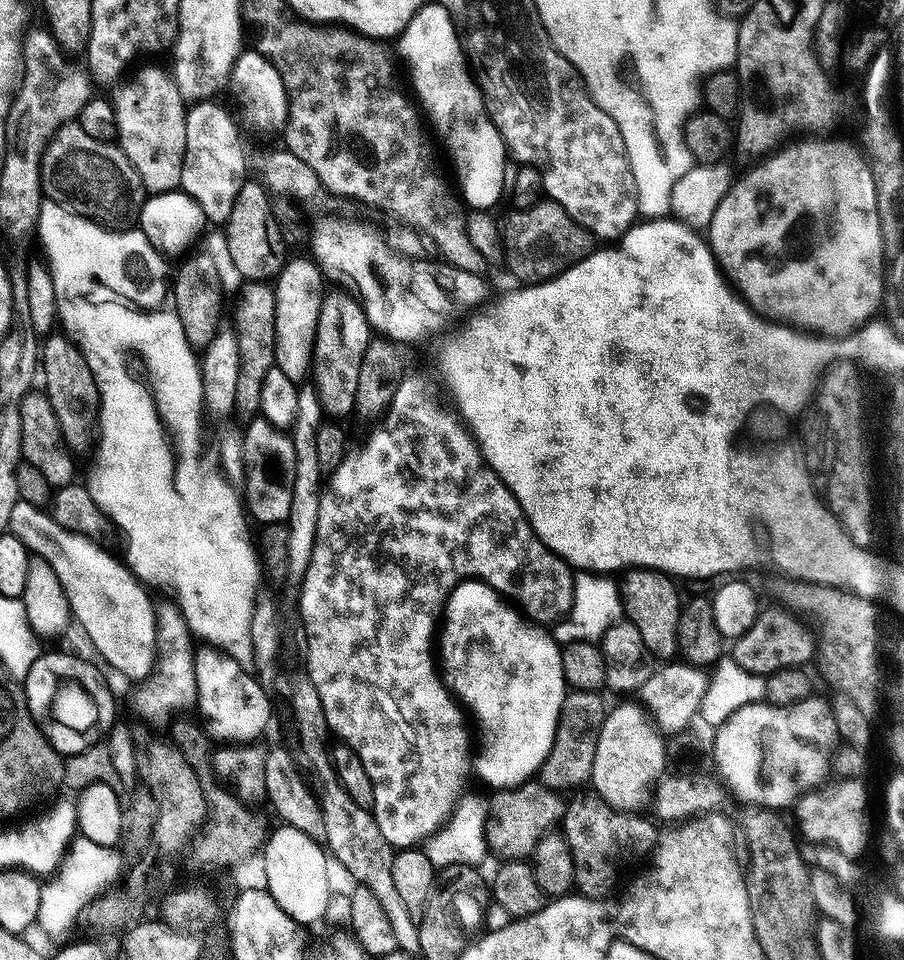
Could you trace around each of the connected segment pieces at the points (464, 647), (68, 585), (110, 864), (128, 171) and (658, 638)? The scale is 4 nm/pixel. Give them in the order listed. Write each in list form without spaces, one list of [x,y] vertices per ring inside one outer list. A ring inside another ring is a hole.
[[[463,580],[448,595],[442,613],[442,627],[438,632],[442,679],[453,697],[471,715],[472,712],[476,715],[481,730],[485,732],[484,749],[478,752],[478,768],[480,764],[481,778],[493,784],[493,789],[514,788],[533,779],[539,773],[546,754],[550,754],[558,714],[566,695],[561,651],[561,645],[547,631],[534,627],[505,597],[480,580]]]
[[[17,500],[10,514],[8,532],[58,573],[75,623],[76,620],[80,623],[101,658],[114,671],[135,682],[147,680],[156,662],[156,608],[148,597],[149,589],[123,559],[115,560],[106,549],[96,545],[95,539],[58,526],[47,511],[42,511],[37,505]]]
[[[85,836],[75,837],[65,853],[57,872],[43,883],[41,887],[41,900],[37,914],[37,927],[50,937],[58,938],[64,935],[79,921],[80,912],[91,904],[98,895],[107,891],[110,885],[121,875],[124,860],[119,851],[113,848],[99,846]]]
[[[69,122],[61,125],[52,135],[52,139],[45,146],[40,159],[40,190],[51,203],[61,204],[87,220],[95,224],[105,226],[120,226],[127,216],[135,217],[142,203],[142,189],[140,179],[128,159],[124,157],[124,151],[115,143],[95,140],[82,130],[79,122]]]
[[[633,568],[623,573],[618,589],[622,597],[622,612],[630,623],[638,626],[645,653],[654,655],[660,662],[668,662],[677,655],[676,627],[682,607],[682,599],[676,593],[673,577],[654,572],[650,568]]]

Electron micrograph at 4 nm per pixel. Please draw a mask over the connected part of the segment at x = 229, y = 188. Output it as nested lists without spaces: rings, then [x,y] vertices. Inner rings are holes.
[[[215,99],[193,103],[184,113],[186,146],[180,188],[202,210],[209,225],[223,225],[234,198],[246,179],[246,153],[239,148],[240,134],[232,116]]]

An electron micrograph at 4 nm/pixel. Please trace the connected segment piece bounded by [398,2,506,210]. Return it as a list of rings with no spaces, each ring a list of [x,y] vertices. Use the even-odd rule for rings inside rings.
[[[426,2],[422,5],[422,7],[418,11],[416,11],[416,13],[414,13],[412,15],[408,25],[404,28],[404,31],[400,33],[400,35],[398,37],[398,43],[400,43],[400,56],[402,59],[404,59],[405,66],[408,67],[408,76],[410,79],[412,79],[413,90],[416,91],[416,96],[414,95],[415,103],[417,105],[419,105],[419,107],[422,109],[422,112],[423,112],[422,107],[424,107],[425,113],[423,112],[423,115],[426,117],[426,120],[427,120],[426,115],[428,115],[428,120],[430,123],[432,123],[433,130],[436,131],[438,135],[440,135],[440,140],[442,143],[444,143],[444,148],[446,151],[448,151],[448,156],[450,159],[452,159],[453,166],[456,167],[456,180],[458,183],[460,183],[460,190],[458,188],[459,195],[460,196],[461,196],[461,194],[464,195],[464,200],[466,203],[469,204],[469,206],[468,206],[469,209],[472,209],[472,210],[492,210],[492,209],[494,209],[493,207],[500,200],[500,195],[503,197],[505,195],[505,192],[506,192],[506,172],[505,172],[505,176],[504,176],[504,156],[505,156],[505,160],[506,160],[506,149],[504,147],[504,140],[501,139],[500,135],[498,134],[498,130],[494,127],[494,125],[492,125],[492,119],[488,117],[488,112],[484,108],[484,95],[482,95],[482,93],[480,92],[480,89],[476,87],[475,79],[474,79],[474,77],[473,77],[473,75],[472,75],[472,73],[471,73],[471,71],[470,71],[470,69],[466,63],[466,57],[464,55],[464,50],[460,46],[460,37],[459,37],[457,30],[456,30],[456,23],[450,18],[450,14],[447,12],[447,10],[445,10],[441,6],[440,3],[438,3],[438,2]]]

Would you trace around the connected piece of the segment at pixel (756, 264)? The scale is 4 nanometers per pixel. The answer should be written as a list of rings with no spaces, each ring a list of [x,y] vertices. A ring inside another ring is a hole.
[[[800,140],[797,144],[787,144],[783,145],[785,148],[781,152],[773,151],[756,162],[761,162],[761,164],[754,165],[741,180],[739,178],[732,180],[728,192],[714,210],[712,221],[708,223],[706,239],[716,257],[716,263],[720,265],[721,272],[731,281],[735,291],[752,312],[763,316],[766,320],[786,324],[809,334],[846,336],[849,332],[854,332],[857,328],[869,323],[875,317],[872,315],[879,310],[880,303],[884,300],[886,245],[884,231],[880,229],[880,215],[876,209],[878,198],[874,186],[874,174],[863,151],[859,147],[848,148],[844,140]]]

